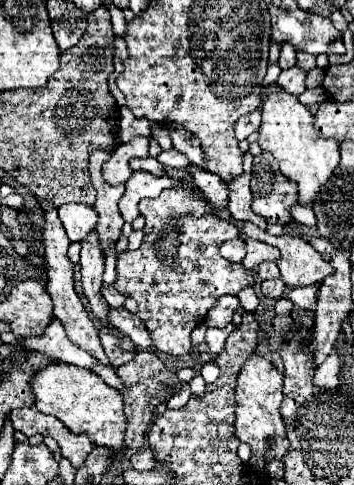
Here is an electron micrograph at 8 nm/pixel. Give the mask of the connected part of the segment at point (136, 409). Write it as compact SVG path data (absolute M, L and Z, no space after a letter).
M137 352L135 360L129 364L123 364L115 370L121 380L125 382L125 392L123 392L123 402L125 402L125 416L127 427L125 431L125 443L127 448L139 450L144 446L146 432L155 418L155 406L169 400L182 386L182 382L177 378L177 372L169 370L157 356L155 352Z

